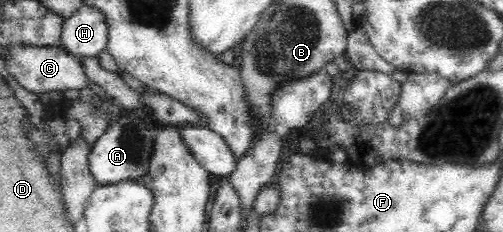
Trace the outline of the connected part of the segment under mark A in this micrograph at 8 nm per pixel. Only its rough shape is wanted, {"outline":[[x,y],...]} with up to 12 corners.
{"outline":[[139,116],[108,125],[91,147],[99,185],[139,179],[153,135]]}

